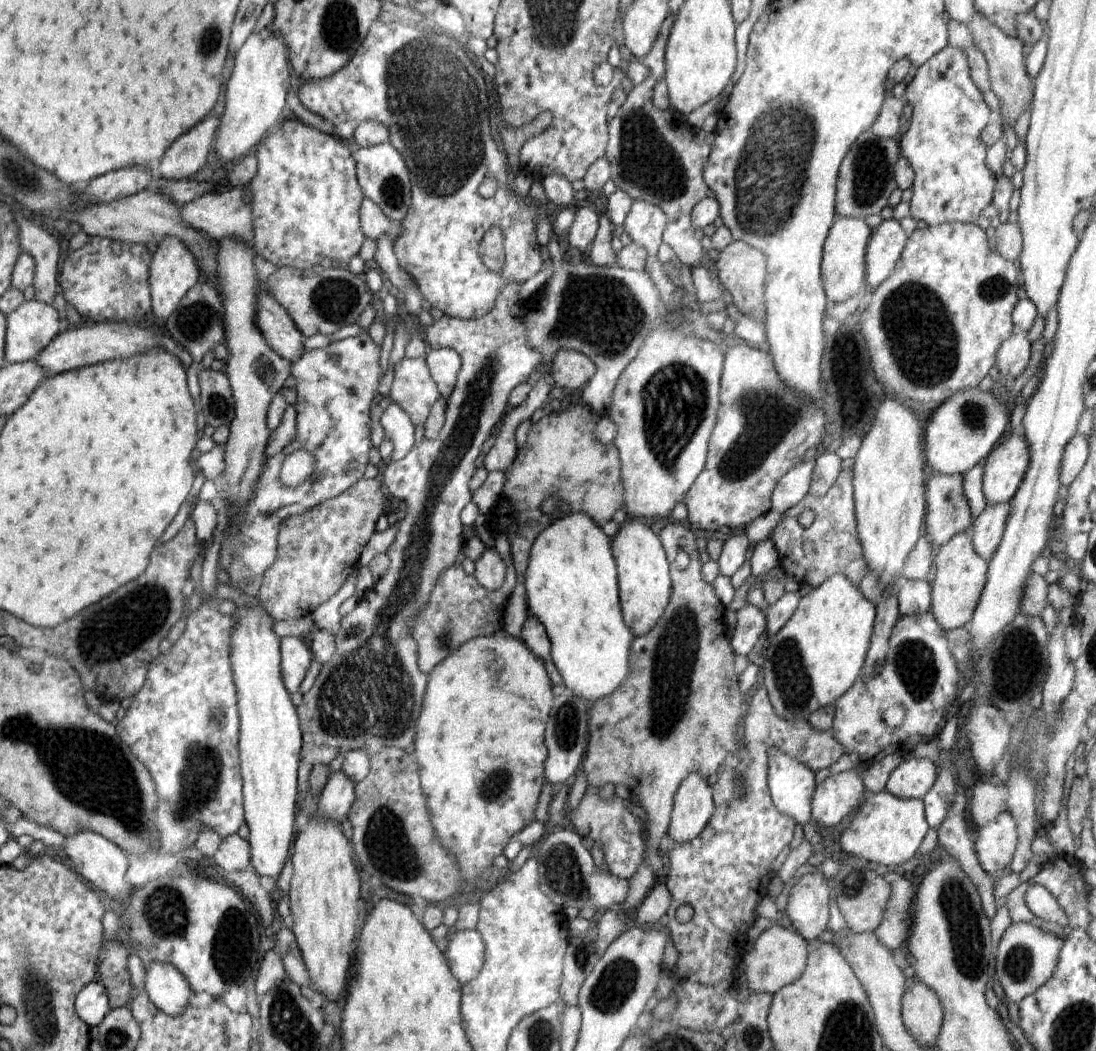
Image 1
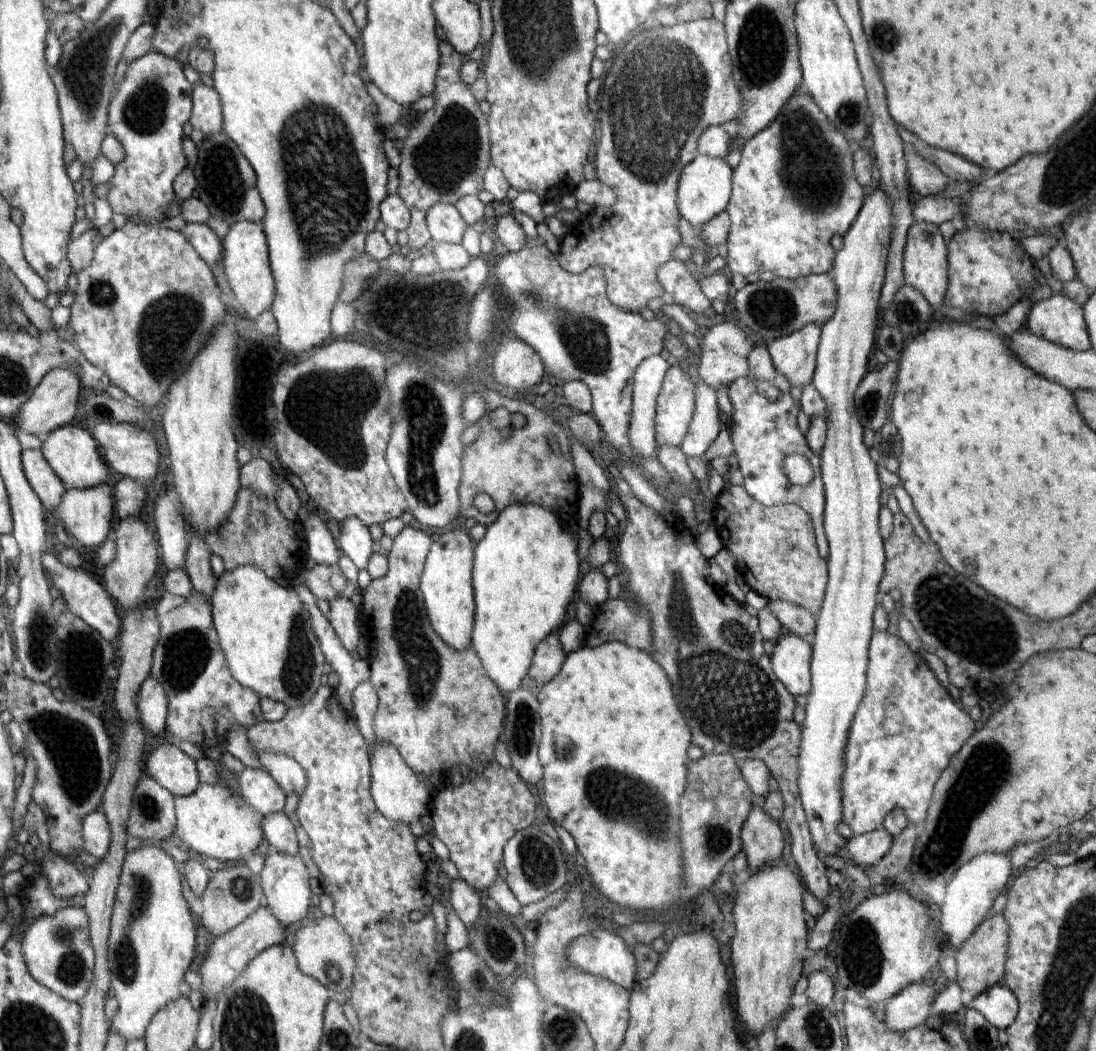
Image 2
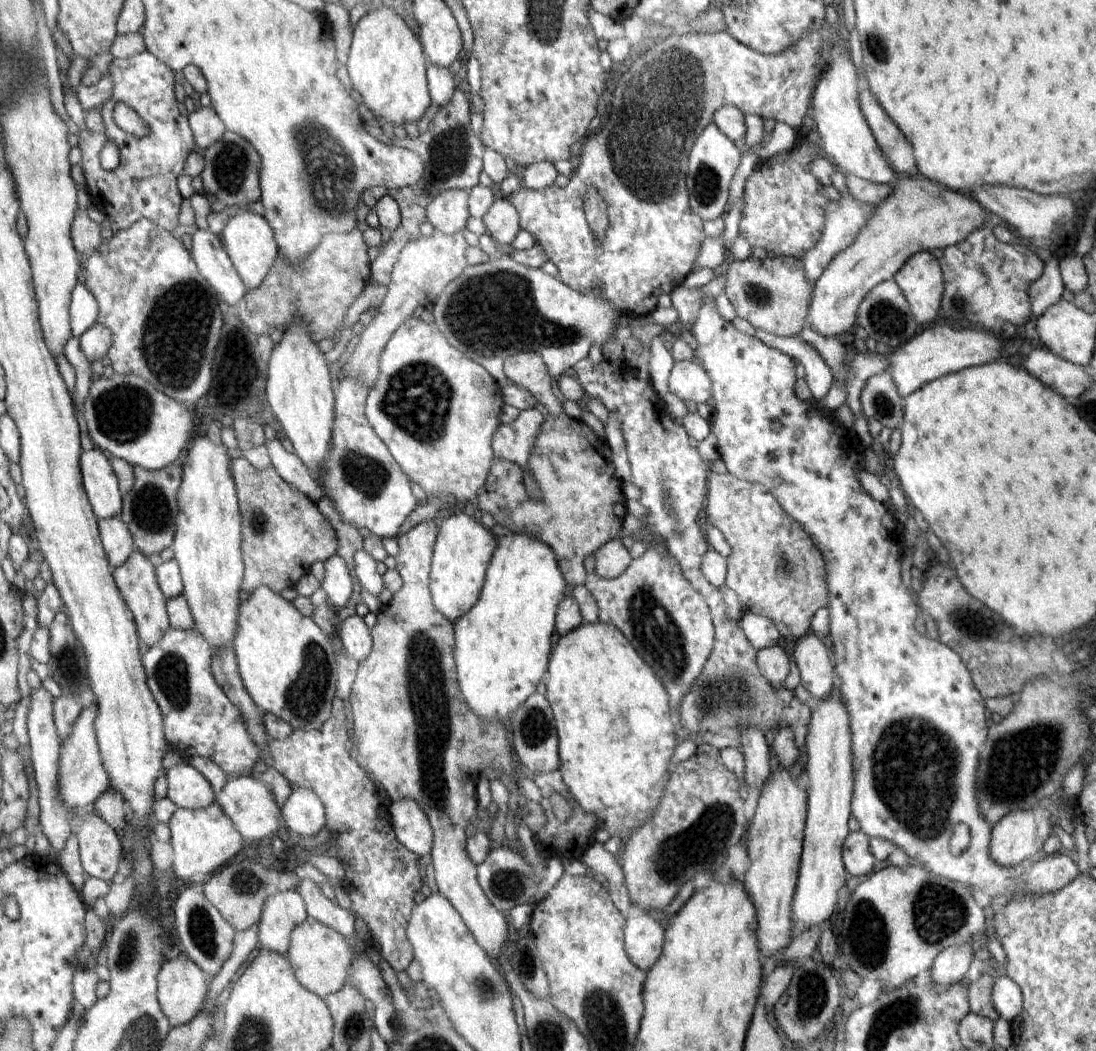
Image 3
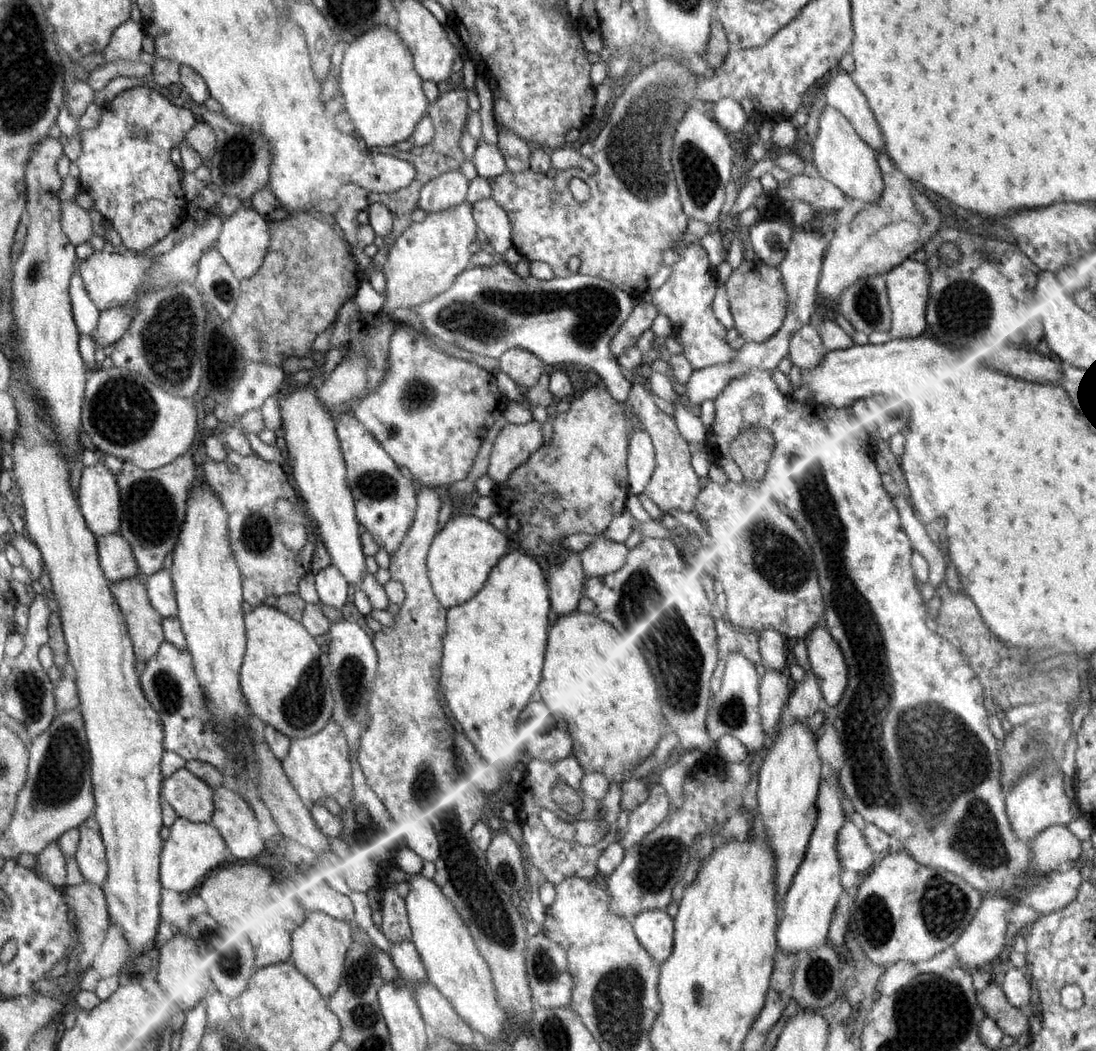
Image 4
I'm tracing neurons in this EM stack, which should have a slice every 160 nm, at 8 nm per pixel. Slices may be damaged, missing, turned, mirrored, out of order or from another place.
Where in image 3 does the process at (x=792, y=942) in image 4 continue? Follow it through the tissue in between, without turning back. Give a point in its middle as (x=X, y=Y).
(x=832, y=777)

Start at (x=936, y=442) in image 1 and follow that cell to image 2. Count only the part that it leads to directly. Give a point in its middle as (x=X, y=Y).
(x=131, y=452)

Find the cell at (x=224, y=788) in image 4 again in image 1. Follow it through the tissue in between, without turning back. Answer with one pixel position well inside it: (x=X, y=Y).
(x=833, y=801)

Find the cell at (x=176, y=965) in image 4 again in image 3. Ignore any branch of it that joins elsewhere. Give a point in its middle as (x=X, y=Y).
(x=184, y=986)

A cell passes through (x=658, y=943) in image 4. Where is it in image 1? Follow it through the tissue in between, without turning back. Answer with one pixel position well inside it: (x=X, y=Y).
(x=463, y=951)

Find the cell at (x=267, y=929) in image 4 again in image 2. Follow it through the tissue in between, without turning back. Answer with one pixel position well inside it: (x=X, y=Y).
(x=286, y=878)

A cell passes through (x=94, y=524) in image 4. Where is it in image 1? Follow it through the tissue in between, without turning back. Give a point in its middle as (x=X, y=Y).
(x=1004, y=467)

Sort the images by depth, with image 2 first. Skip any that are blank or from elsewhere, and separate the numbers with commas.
2, 1, 3, 4

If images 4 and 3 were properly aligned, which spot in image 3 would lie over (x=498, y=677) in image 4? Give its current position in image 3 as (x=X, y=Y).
(x=502, y=674)

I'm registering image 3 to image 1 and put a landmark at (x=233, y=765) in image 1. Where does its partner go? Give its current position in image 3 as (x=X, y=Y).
(x=862, y=765)

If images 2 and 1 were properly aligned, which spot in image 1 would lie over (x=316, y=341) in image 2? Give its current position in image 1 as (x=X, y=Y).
(x=779, y=341)

